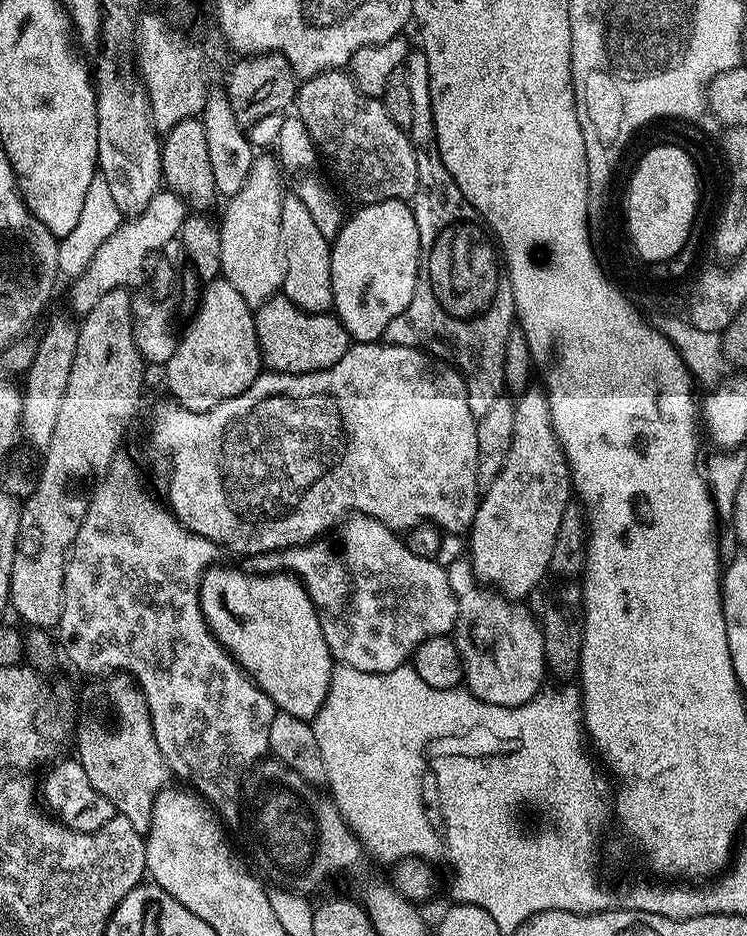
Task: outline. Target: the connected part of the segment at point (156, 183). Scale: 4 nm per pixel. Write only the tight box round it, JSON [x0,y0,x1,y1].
[94,56,162,218]

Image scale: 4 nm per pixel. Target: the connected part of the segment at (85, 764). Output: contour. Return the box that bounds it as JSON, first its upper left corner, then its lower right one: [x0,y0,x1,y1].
[74,674,170,834]

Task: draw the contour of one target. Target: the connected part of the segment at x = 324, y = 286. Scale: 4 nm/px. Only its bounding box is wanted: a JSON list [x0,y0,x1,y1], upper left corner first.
[280,194,332,313]

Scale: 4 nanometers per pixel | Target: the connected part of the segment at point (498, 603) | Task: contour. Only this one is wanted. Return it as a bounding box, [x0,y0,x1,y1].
[448,560,544,701]

